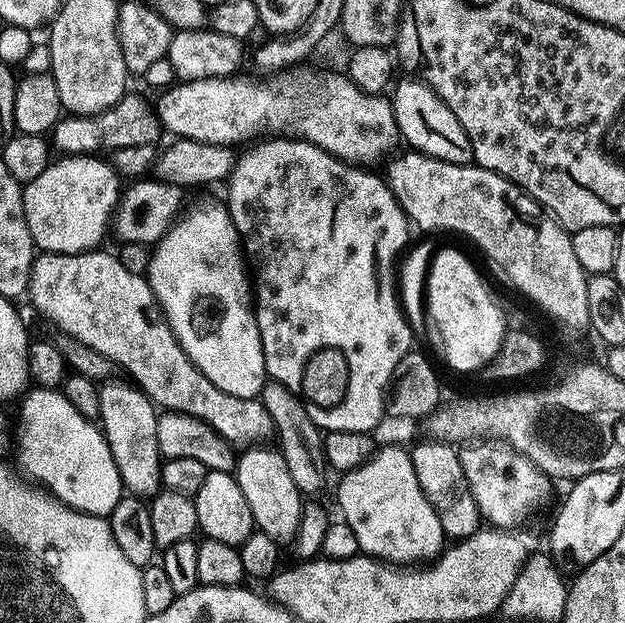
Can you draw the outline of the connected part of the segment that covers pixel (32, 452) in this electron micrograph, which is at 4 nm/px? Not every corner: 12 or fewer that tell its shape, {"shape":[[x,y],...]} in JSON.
{"shape":[[62,391],[22,397],[17,452],[61,503],[110,517],[107,439]]}

